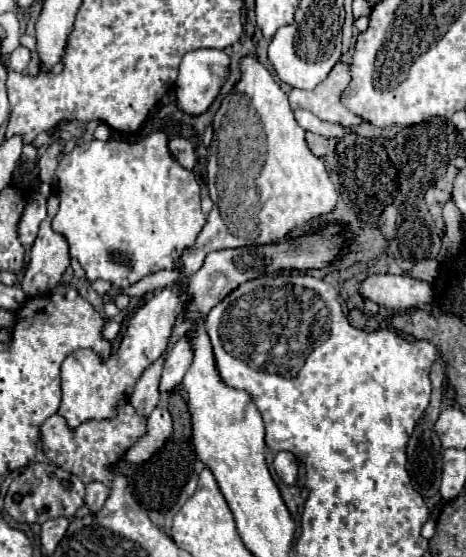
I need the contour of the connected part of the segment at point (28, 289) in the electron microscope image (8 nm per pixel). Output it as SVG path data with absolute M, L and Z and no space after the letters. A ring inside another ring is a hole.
M56 196L48 198L48 216L40 224L38 238L30 252L30 264L24 272L22 290L28 296L38 296L42 292L50 292L62 278L64 270L70 266L68 242L62 234L50 228L50 222L59 208Z

